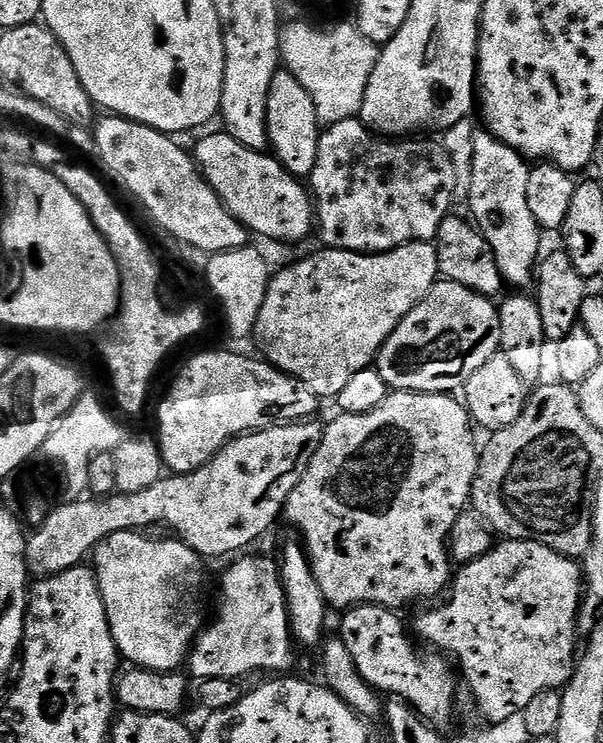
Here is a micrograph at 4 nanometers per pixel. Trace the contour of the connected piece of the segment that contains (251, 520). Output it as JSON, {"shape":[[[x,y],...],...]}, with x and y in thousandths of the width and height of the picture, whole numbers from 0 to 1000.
{"shape":[[[512,563],[496,568],[479,568],[474,571],[453,571],[443,576],[433,576],[423,581],[415,581],[401,587],[393,587],[390,592],[378,594],[362,611],[355,611],[355,616],[348,622],[342,622],[342,627],[335,627],[328,633],[322,633],[307,641],[295,641],[290,638],[274,639],[265,646],[255,649],[252,654],[242,657],[229,664],[184,665],[171,670],[144,670],[146,673],[119,673],[114,678],[100,678],[85,685],[80,696],[68,705],[58,707],[60,716],[45,723],[46,734],[43,735],[43,756],[46,758],[46,769],[55,777],[71,778],[76,775],[93,775],[100,770],[108,770],[118,764],[138,760],[141,758],[139,747],[151,744],[161,732],[166,732],[182,719],[196,719],[197,716],[209,716],[214,713],[245,713],[250,705],[274,705],[279,711],[287,711],[290,720],[303,727],[307,732],[313,732],[332,750],[347,751],[345,748],[378,748],[386,746],[398,746],[406,742],[410,732],[418,732],[451,704],[459,699],[466,699],[471,677],[481,670],[481,665],[488,659],[488,654],[494,654],[494,649],[501,643],[504,631],[511,629],[511,616],[522,608],[524,602],[531,599],[531,591],[537,587],[539,572],[529,571],[529,564]]]}

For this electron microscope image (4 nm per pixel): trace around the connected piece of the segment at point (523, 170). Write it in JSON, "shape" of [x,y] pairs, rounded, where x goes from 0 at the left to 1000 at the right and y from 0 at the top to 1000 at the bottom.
{"shape":[[[808,175],[784,176],[783,227],[779,229],[779,256],[773,279],[783,284],[781,295],[819,336],[829,373],[836,376],[837,384],[851,382],[856,386],[851,389],[856,390],[874,389],[869,386],[874,382],[877,386],[884,381],[886,367],[891,365],[892,351],[899,345],[899,338],[896,339],[899,312],[891,307],[886,288],[879,288],[879,277],[872,272],[872,240],[877,225],[877,217],[871,211],[864,210],[861,205],[854,205],[846,197],[839,197],[814,178]]]}

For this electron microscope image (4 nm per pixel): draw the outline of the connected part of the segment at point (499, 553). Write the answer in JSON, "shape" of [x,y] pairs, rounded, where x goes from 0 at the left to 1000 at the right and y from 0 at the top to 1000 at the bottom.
{"shape":[[[831,725],[828,731],[816,736],[806,746],[786,756],[768,760],[751,774],[746,790],[741,793],[740,803],[743,809],[730,813],[725,818],[716,818],[711,824],[703,824],[690,834],[688,855],[698,863],[711,861],[718,867],[718,873],[741,880],[745,884],[756,883],[755,892],[760,895],[761,908],[776,919],[776,926],[783,930],[783,937],[789,941],[789,953],[796,957],[799,968],[811,976],[833,972],[842,962],[867,958],[869,952],[877,948],[886,938],[900,931],[934,927],[942,914],[949,910],[949,903],[955,900],[959,887],[959,836],[962,832],[962,809],[968,798],[968,773],[964,760],[950,750],[934,748],[929,743],[920,743],[912,735],[894,732],[884,727],[844,727]]]}

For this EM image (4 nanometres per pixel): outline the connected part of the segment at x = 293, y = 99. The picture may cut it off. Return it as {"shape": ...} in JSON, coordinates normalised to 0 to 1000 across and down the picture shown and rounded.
{"shape":[[[461,94],[448,105],[448,127],[438,129],[438,174],[444,176],[443,198],[481,236],[516,238],[527,213],[527,191],[534,168],[521,148],[521,132],[507,127],[501,110],[474,94]]]}

